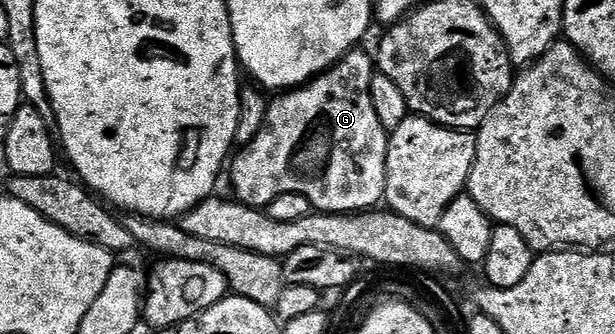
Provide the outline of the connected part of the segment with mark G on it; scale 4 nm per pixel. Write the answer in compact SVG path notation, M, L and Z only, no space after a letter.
M360 51L348 52L321 76L313 76L307 84L285 91L269 103L264 127L254 142L235 153L236 161L234 156L230 164L239 203L264 210L282 194L302 194L315 211L359 214L383 201L390 132L378 122L368 96L373 57Z

